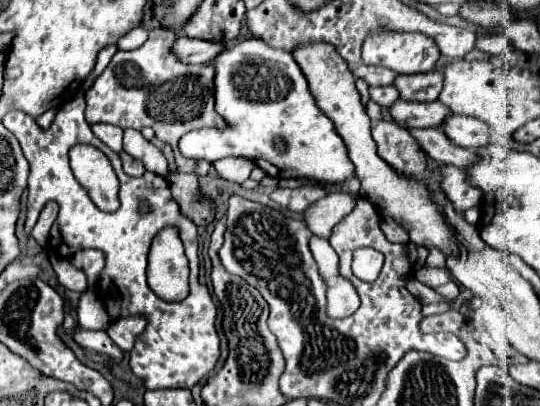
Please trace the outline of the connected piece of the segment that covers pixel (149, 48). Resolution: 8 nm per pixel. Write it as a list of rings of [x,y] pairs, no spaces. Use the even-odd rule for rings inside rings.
[[[155,27],[149,31],[149,39],[139,49],[117,51],[107,69],[95,79],[93,87],[85,93],[87,99],[85,119],[89,125],[111,123],[121,129],[151,127],[157,139],[171,145],[177,163],[175,173],[193,173],[197,177],[203,177],[207,175],[211,165],[207,161],[183,157],[177,149],[177,141],[191,129],[199,127],[225,129],[227,123],[215,111],[213,67],[185,65],[183,61],[177,61],[177,53],[173,53],[175,39],[177,39],[175,31]]]

